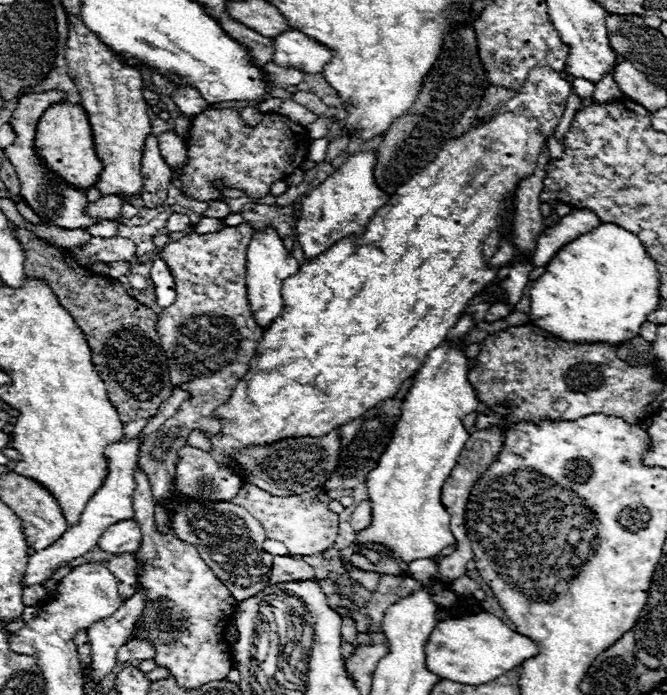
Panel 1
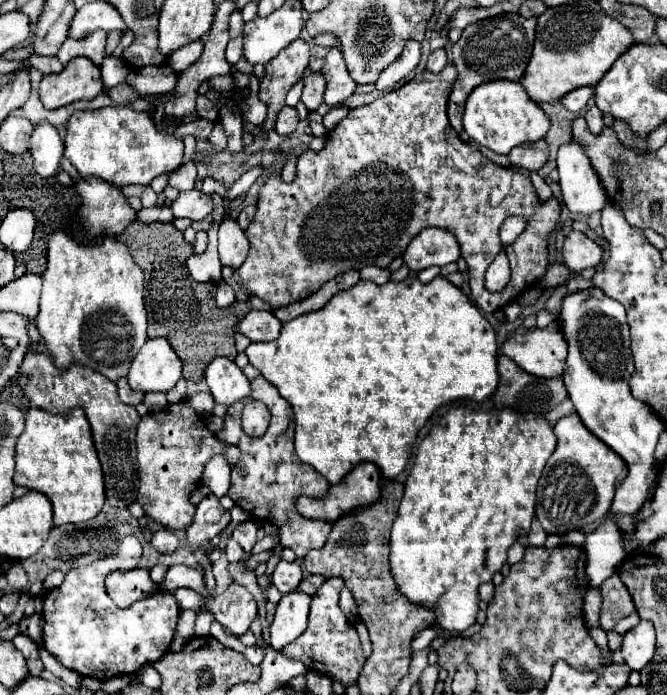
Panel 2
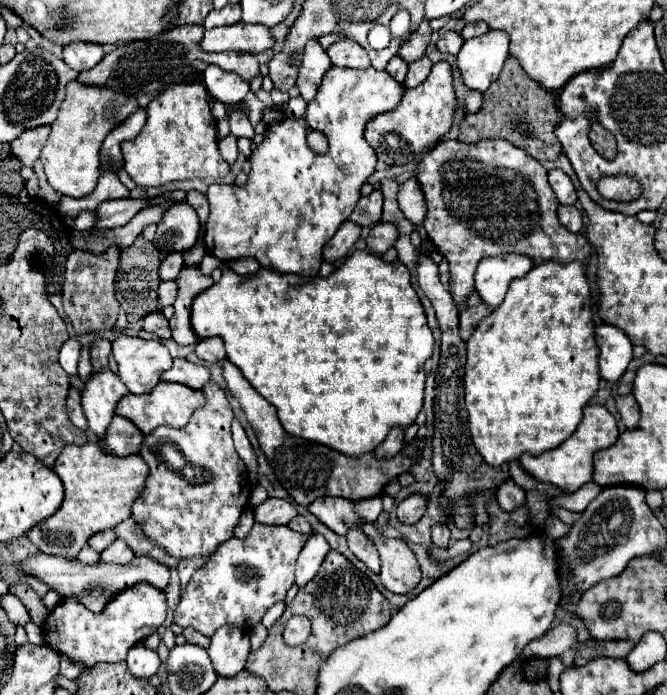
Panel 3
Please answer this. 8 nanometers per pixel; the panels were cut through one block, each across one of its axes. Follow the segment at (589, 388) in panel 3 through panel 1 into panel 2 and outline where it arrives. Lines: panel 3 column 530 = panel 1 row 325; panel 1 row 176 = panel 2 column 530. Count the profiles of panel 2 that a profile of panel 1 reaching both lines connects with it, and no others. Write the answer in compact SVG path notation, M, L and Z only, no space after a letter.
M468 406L448 408L420 442L392 526L390 564L400 592L414 604L434 608L438 624L446 626L448 632L464 632L476 622L480 602L478 586L490 582L506 564L506 552L518 540L518 532L530 530L535 516L538 480L554 448L554 428L542 414L520 414L512 408L480 410Z

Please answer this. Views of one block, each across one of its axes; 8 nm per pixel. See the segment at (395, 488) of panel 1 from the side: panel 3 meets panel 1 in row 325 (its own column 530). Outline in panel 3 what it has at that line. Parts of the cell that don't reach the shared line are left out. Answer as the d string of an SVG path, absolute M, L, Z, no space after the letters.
M588 404L584 408L584 418L582 418L580 426L574 430L574 434L564 444L560 444L556 450L546 450L540 456L524 454L520 458L520 464L538 482L554 484L562 492L572 494L578 488L582 488L586 482L592 480L592 474L594 474L594 454L598 450L610 448L616 442L616 438L618 438L618 426L616 426L614 416L602 404Z

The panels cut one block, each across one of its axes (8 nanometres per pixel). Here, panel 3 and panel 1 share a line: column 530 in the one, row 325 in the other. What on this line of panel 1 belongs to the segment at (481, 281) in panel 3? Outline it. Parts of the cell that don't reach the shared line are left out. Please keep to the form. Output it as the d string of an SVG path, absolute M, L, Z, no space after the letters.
M272 226L260 228L252 242L248 244L248 274L246 274L246 284L248 284L248 298L250 298L250 308L254 312L254 320L262 326L268 328L270 322L282 312L284 300L282 300L282 282L290 276L294 276L300 268L298 260L284 248L278 232Z

